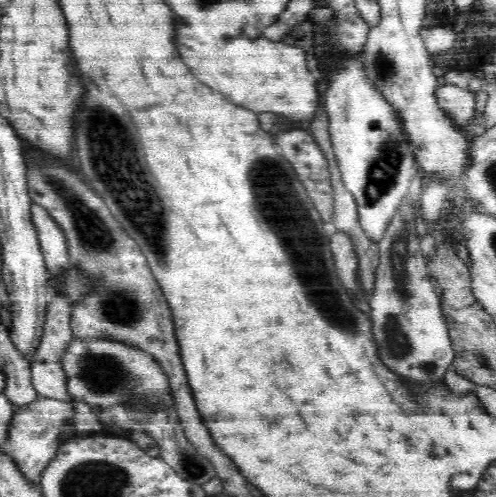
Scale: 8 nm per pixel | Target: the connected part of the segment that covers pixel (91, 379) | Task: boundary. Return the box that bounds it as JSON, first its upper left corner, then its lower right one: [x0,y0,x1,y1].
[61,337,174,410]

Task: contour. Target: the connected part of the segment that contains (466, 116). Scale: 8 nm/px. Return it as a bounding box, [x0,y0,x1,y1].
[437,84,478,127]

